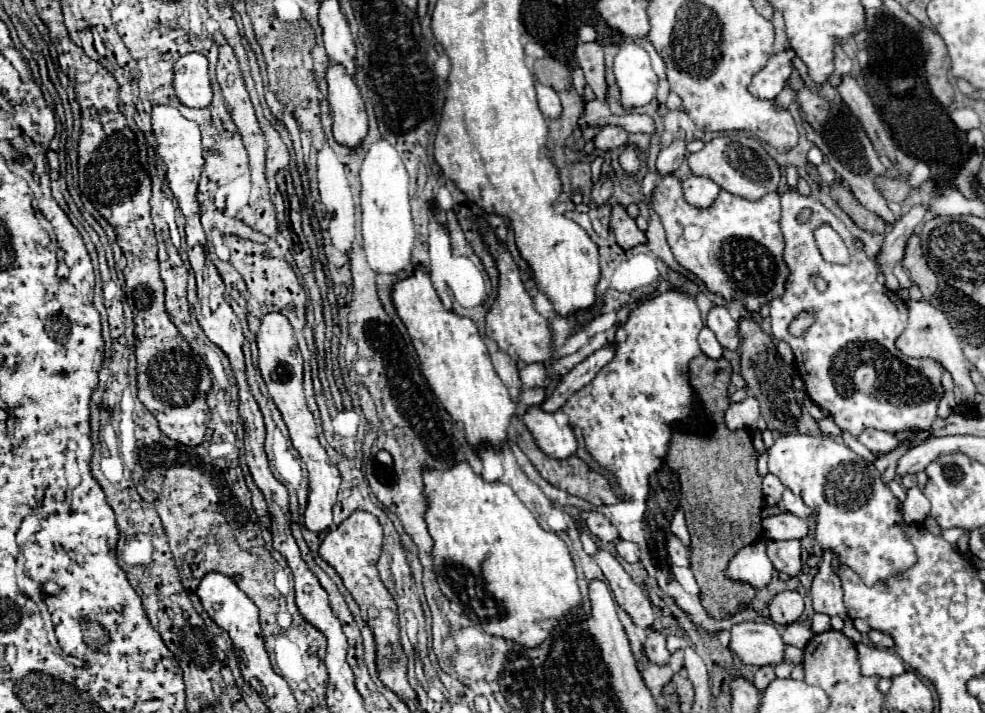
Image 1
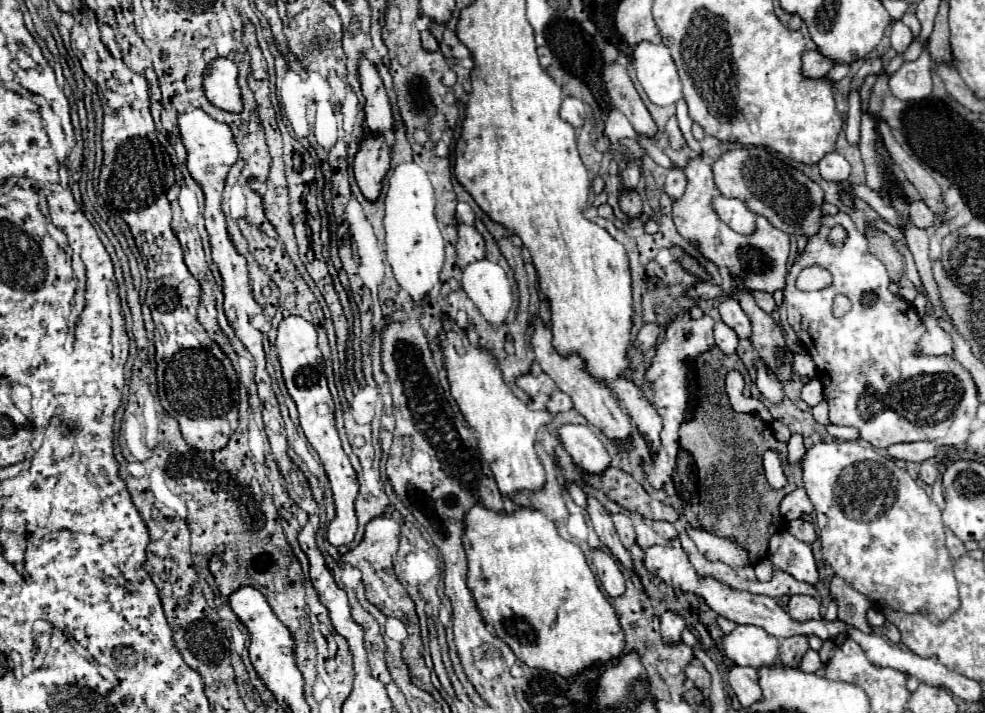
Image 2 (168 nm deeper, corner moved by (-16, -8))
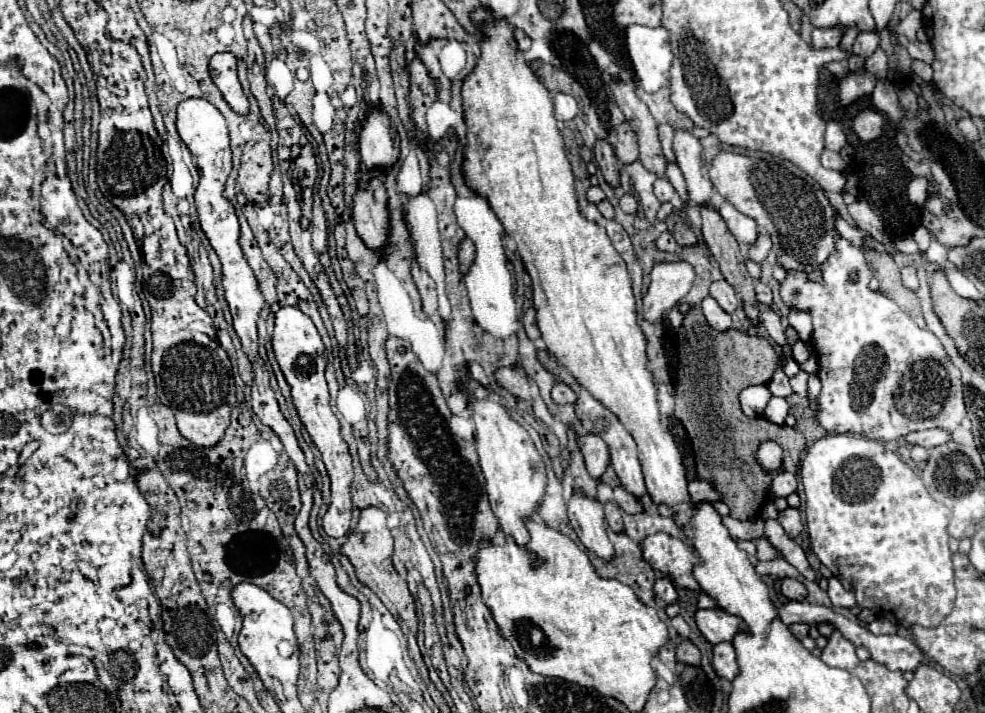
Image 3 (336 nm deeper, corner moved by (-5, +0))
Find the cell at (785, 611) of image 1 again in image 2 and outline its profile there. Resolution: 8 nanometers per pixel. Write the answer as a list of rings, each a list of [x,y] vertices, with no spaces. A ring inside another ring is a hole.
[[[796,594],[788,602],[788,614],[796,618],[798,622],[804,622],[808,618],[820,618],[820,602],[806,594]]]

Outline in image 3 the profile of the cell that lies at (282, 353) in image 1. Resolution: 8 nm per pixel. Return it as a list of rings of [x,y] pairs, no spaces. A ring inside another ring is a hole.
[[[283,306],[275,314],[275,330],[273,330],[273,352],[279,362],[281,372],[285,374],[285,380],[291,386],[291,400],[293,406],[309,432],[315,448],[321,452],[323,464],[327,468],[327,474],[331,478],[331,504],[323,516],[323,530],[327,536],[333,538],[343,538],[349,532],[349,522],[351,522],[351,494],[349,486],[353,482],[353,466],[351,466],[351,456],[347,450],[347,444],[343,442],[339,434],[339,420],[335,418],[331,406],[329,406],[329,390],[325,382],[325,346],[321,342],[321,336],[317,328],[313,326],[311,318],[301,314],[295,306]]]

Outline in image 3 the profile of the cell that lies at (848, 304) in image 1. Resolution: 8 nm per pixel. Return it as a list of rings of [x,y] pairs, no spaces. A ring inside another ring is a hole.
[[[837,238],[837,250],[819,266],[823,282],[813,282],[807,270],[787,270],[787,278],[781,282],[779,292],[787,308],[807,312],[813,318],[811,342],[817,354],[817,376],[823,384],[819,394],[819,424],[829,434],[853,432],[877,442],[893,442],[909,432],[941,428],[949,434],[965,418],[961,374],[951,364],[939,338],[919,328],[909,314],[905,314],[891,298],[869,288],[871,270],[865,262],[863,250],[845,238]]]

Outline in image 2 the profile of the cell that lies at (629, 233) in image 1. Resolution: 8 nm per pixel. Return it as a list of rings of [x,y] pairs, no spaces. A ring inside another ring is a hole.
[[[620,190],[620,208],[628,214],[628,216],[640,216],[642,214],[642,200],[638,196],[636,190]]]

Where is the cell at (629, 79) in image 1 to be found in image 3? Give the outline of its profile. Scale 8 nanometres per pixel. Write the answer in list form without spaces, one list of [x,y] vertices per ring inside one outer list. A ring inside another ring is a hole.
[[[633,24],[627,28],[625,42],[633,70],[643,90],[653,94],[667,86],[673,60],[669,48],[669,32],[663,26],[649,28]]]

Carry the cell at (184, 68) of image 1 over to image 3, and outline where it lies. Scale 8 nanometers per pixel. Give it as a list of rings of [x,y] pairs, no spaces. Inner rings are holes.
[[[229,52],[213,54],[209,58],[209,72],[215,82],[215,86],[221,90],[225,102],[237,112],[237,114],[247,114],[249,102],[247,96],[241,90],[239,78],[237,78],[237,58]]]

